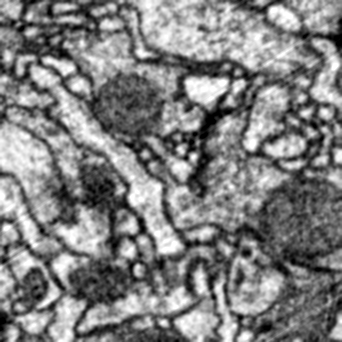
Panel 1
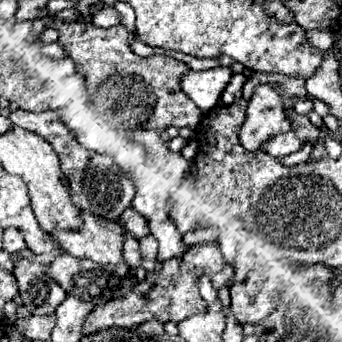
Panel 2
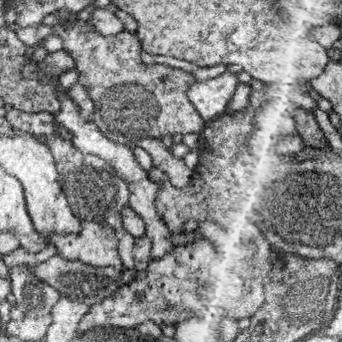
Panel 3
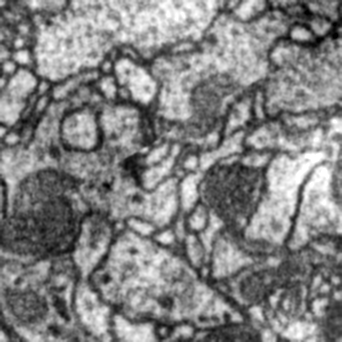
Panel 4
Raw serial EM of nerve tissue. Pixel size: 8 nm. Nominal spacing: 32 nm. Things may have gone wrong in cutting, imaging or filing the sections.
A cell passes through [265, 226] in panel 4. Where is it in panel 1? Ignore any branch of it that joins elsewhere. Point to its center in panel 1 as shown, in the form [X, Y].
[18, 154]

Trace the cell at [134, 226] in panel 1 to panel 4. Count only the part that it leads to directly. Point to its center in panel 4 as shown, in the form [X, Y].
[195, 222]

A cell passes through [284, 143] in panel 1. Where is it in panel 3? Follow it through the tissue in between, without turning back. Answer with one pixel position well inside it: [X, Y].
[290, 146]

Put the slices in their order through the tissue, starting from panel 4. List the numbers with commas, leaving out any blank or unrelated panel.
4, 3, 2, 1

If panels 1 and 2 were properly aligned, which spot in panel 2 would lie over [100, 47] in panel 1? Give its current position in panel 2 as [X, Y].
[96, 43]

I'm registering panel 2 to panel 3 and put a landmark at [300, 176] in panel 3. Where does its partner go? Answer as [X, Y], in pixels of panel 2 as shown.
[295, 177]

